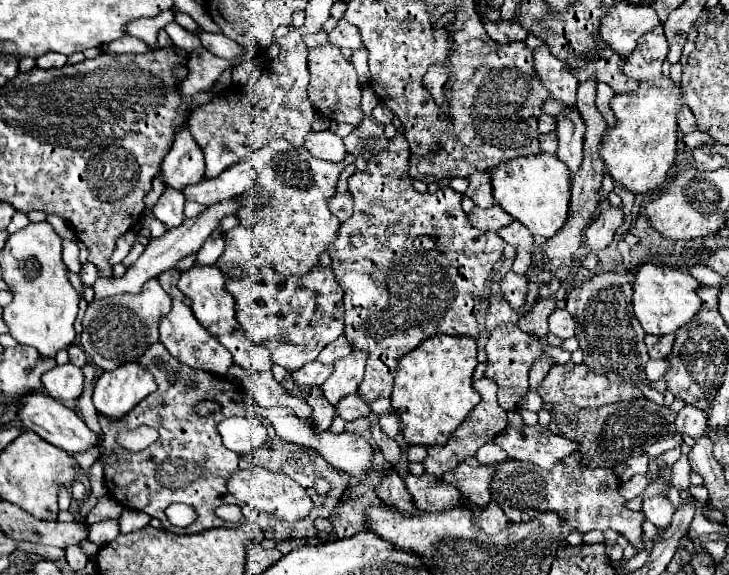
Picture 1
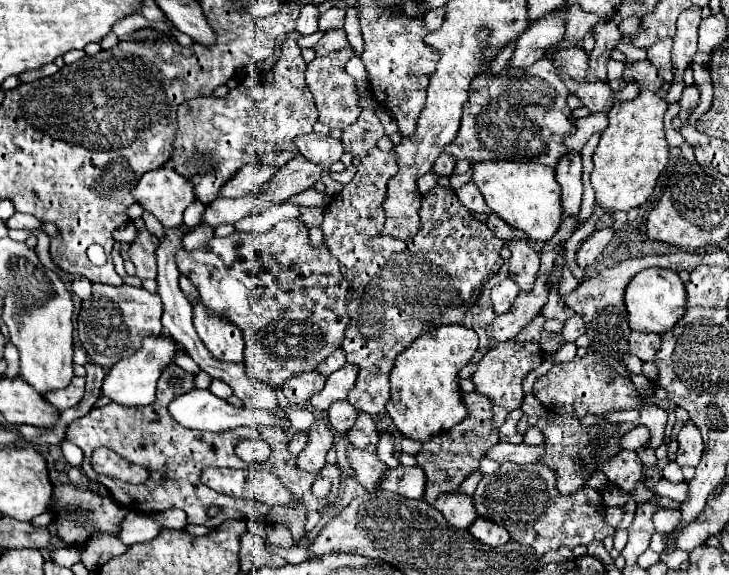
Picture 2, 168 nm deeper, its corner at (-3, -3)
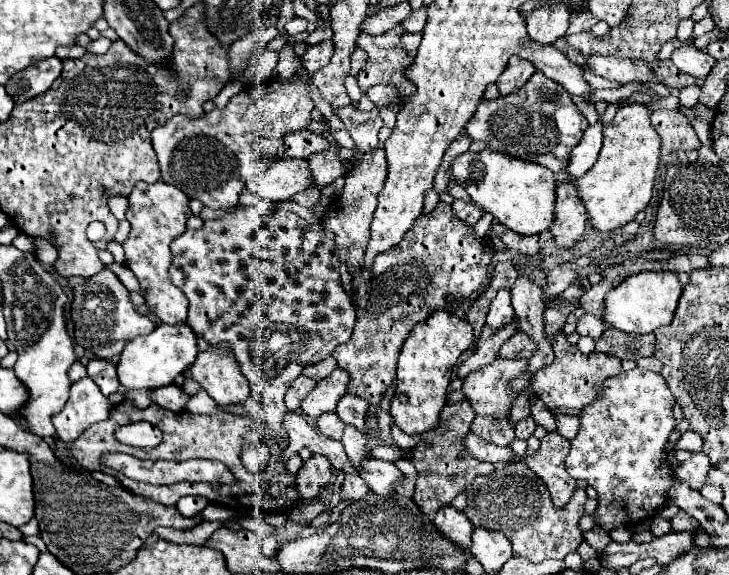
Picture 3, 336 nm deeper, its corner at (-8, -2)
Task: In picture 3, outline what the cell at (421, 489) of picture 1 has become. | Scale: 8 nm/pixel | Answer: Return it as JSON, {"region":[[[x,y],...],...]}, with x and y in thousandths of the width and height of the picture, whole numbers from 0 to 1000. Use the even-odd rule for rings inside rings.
{"region":[[[502,797],[494,807],[491,824],[505,838],[510,856],[521,863],[535,863],[538,842],[549,835],[549,821],[540,810],[540,803],[527,803],[527,800],[513,800],[513,797]]]}

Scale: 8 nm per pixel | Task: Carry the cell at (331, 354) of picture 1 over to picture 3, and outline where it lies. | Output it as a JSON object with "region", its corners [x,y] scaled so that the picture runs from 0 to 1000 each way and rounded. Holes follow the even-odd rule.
{"region":[[[450,619],[442,630],[433,630],[431,637],[420,637],[414,650],[436,664],[436,661],[444,661],[455,643],[461,643],[461,626],[458,626],[458,619]]]}

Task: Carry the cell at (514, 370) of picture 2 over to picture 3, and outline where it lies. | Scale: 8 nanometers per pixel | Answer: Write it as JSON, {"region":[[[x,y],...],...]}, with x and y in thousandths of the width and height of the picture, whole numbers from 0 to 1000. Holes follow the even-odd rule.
{"region":[[[680,623],[664,643],[642,650],[634,682],[653,720],[686,723],[700,720],[705,692],[694,685],[694,668],[719,647],[722,626]]]}

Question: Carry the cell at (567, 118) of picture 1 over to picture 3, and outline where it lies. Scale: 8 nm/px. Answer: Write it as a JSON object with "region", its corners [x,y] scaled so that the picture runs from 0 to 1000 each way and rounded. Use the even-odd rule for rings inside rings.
{"region":[[[771,317],[763,327],[763,358],[760,358],[760,383],[752,397],[763,428],[768,431],[787,431],[801,407],[804,379],[801,358],[790,344],[787,317]]]}

